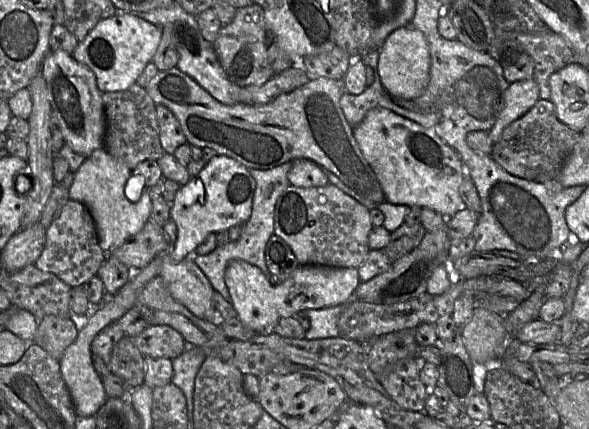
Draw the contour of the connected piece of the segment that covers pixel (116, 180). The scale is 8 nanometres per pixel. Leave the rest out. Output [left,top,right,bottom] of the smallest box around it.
[69,148,152,253]

